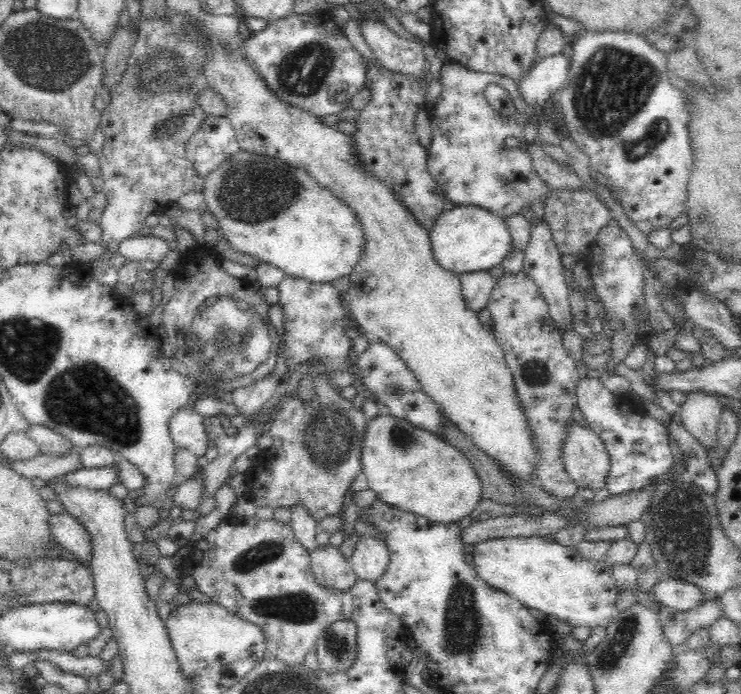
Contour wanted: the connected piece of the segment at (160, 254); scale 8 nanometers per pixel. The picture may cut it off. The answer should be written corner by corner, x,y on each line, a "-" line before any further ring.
133,235
118,244
118,254
128,261
152,261
160,264
170,248
165,240
156,236

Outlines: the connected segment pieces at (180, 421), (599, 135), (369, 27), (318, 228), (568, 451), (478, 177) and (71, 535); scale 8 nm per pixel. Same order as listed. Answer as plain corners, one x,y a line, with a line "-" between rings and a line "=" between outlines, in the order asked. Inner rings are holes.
178,408
168,420
168,432
176,447
185,448
197,457
206,454
209,438
204,427
204,417
193,408
=
586,31
580,33
578,40
573,42
568,49
569,71
566,84
558,91
558,104
562,110
562,117
565,121
567,136
579,146
588,156
592,171
596,171
608,177
610,184
614,186
615,193
620,198
621,206
638,230
649,236
653,231
661,228
668,228
670,222
685,212
685,202
688,198
688,182
692,172
693,150
691,147
691,138
688,130
689,114
685,105
685,97
680,89
670,83
669,70
667,69
668,53
658,50
653,44
650,44
644,36
632,32
624,31
=
358,17
360,33
368,43
379,64
392,72
415,76
429,82
429,62
422,45
404,39
388,29
380,20
=
238,151
216,170
205,176
203,195
224,236
236,251
280,268
285,275
316,284
332,284
350,276
364,254
364,229
352,208
322,186
303,168
290,166
282,159
=
578,416
566,427
568,430
560,448
564,471
574,479
577,486
599,490
605,486
604,478
610,468
610,457
604,443
=
444,62
440,74
441,93
435,104
429,109
433,135
430,146
427,148
427,167
445,194
445,198
456,205
474,205
504,218
523,214
525,208
532,209
531,206
537,203
544,204
549,197
551,188
535,172
530,153
523,150
523,145
526,144
524,127
528,123
537,121
534,115
535,109
522,98
517,82
499,74
474,72
452,62
-
492,83
504,88
514,101
517,114
513,118
502,116
486,100
484,89
487,84
-
508,136
516,138
521,146
511,150
505,148
504,138
508,138
=
68,512
49,518
50,532
66,556
78,560
89,570
92,560
92,539
83,524

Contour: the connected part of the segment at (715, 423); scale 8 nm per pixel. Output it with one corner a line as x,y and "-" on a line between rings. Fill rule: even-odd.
705,390
686,392
684,395
685,401
679,407
681,424
700,444
707,449
712,448
723,411
718,398

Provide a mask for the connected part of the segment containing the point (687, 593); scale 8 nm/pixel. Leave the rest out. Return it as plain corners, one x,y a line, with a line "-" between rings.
671,576
662,577
652,586
652,592
664,606
682,612
698,606
705,598
705,592
695,584

